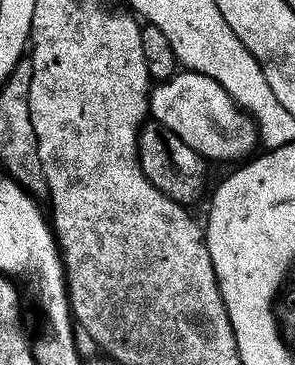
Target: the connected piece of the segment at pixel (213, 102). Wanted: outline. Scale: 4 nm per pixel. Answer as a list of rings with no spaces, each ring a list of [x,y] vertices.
[[[194,69],[178,71],[171,79],[154,84],[149,95],[149,112],[152,120],[165,129],[177,130],[179,139],[183,139],[191,151],[210,162],[248,158],[259,145],[256,121],[237,106],[218,81]]]

